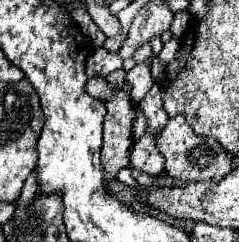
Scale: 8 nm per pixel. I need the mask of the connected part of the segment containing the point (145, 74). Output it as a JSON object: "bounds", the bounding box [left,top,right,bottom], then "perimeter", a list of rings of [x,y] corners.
{"bounds":[126,62,153,102],"perimeter":[[[143,62],[143,64],[135,64],[126,74],[126,82],[132,86],[131,98],[135,102],[141,102],[145,98],[145,94],[151,90],[153,86],[153,78],[151,78],[151,62]]]}

